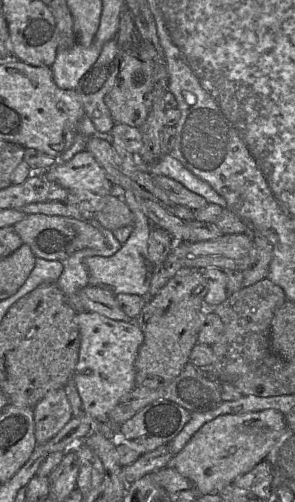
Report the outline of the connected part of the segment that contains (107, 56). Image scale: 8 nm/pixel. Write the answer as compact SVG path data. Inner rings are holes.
M114 38L104 44L98 59L81 77L76 88L85 115L102 134L110 134L115 124L105 103L105 95L113 87L119 70L120 51Z

